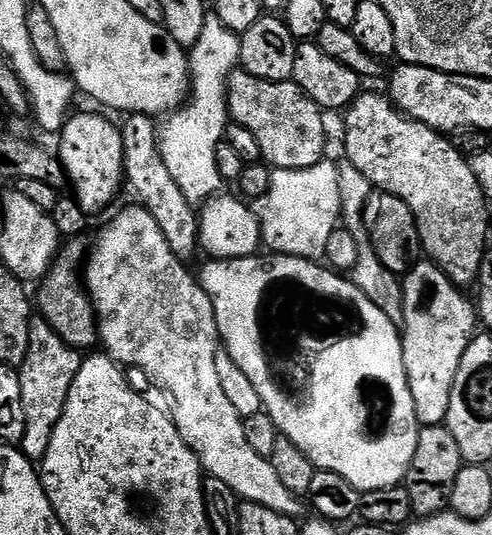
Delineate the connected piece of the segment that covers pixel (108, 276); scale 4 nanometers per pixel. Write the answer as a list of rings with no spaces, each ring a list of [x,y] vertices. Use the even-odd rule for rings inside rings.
[[[134,205],[119,212],[91,243],[83,267],[85,289],[99,320],[100,346],[104,354],[117,364],[126,368],[138,367],[159,390],[166,391],[173,398],[173,424],[212,478],[223,481],[223,485],[236,493],[238,500],[267,505],[267,509],[275,509],[275,513],[300,516],[302,500],[293,495],[291,489],[286,489],[283,481],[279,481],[272,462],[259,457],[259,453],[247,445],[247,437],[243,437],[243,420],[223,394],[219,372],[215,370],[219,336],[211,299],[201,288],[198,276],[194,272],[192,275],[185,267],[188,266],[171,253],[167,237],[159,233],[159,225],[155,225],[155,217],[151,217],[149,211]]]

